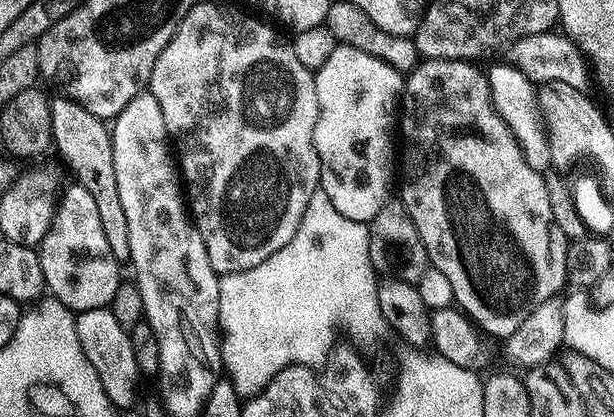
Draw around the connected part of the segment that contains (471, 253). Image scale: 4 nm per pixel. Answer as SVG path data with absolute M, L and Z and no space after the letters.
M423 59L405 77L400 97L400 184L402 180L400 199L420 234L420 242L424 242L424 250L428 254L430 264L436 270L441 270L447 276L448 283L452 285L454 304L465 312L487 337L490 335L505 338L519 328L520 322L524 322L524 318L528 318L532 310L540 306L540 302L555 299L559 295L558 291L567 287L566 249L568 241L560 230L560 226L552 222L545 175L532 170L532 166L528 166L512 130L508 130L504 118L496 114L486 72L478 69L478 66L477 63L469 60Z

